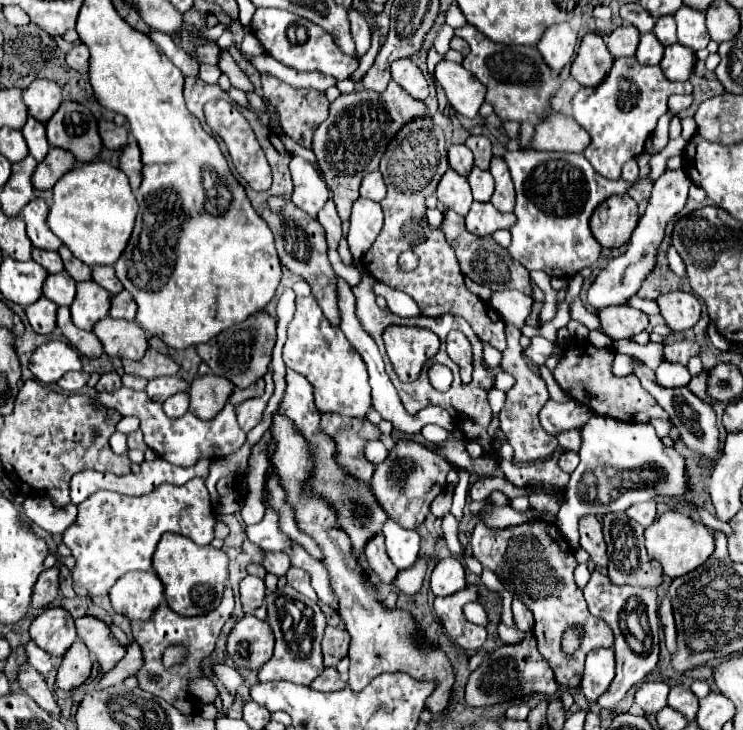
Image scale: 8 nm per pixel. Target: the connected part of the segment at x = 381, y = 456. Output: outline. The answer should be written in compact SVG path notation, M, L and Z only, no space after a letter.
M367 442L365 446L365 456L373 462L373 464L381 464L387 458L387 448L383 446L383 442Z

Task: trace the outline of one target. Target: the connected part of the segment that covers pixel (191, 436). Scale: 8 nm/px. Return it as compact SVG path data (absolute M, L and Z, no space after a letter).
M119 388L109 394L97 394L95 402L105 404L107 408L119 410L123 416L135 416L141 420L141 430L145 436L145 444L155 450L161 458L177 466L193 466L201 458L223 458L245 444L245 432L237 424L235 406L225 404L225 408L211 420L199 420L191 412L181 418L169 418L159 402L147 398L145 392L135 392L129 388Z

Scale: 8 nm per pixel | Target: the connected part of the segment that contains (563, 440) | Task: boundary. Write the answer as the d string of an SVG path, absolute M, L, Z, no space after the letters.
M577 428L575 430L571 430L571 432L563 432L563 434L559 434L557 436L557 442L559 442L559 446L561 448L565 448L565 450L571 450L571 452L579 452L579 442L581 438L579 438L579 432L577 432Z

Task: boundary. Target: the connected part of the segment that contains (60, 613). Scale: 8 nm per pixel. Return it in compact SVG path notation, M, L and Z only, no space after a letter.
M61 606L47 608L43 614L39 614L33 620L29 634L31 640L37 642L37 646L47 650L51 656L63 656L77 638L73 618Z

